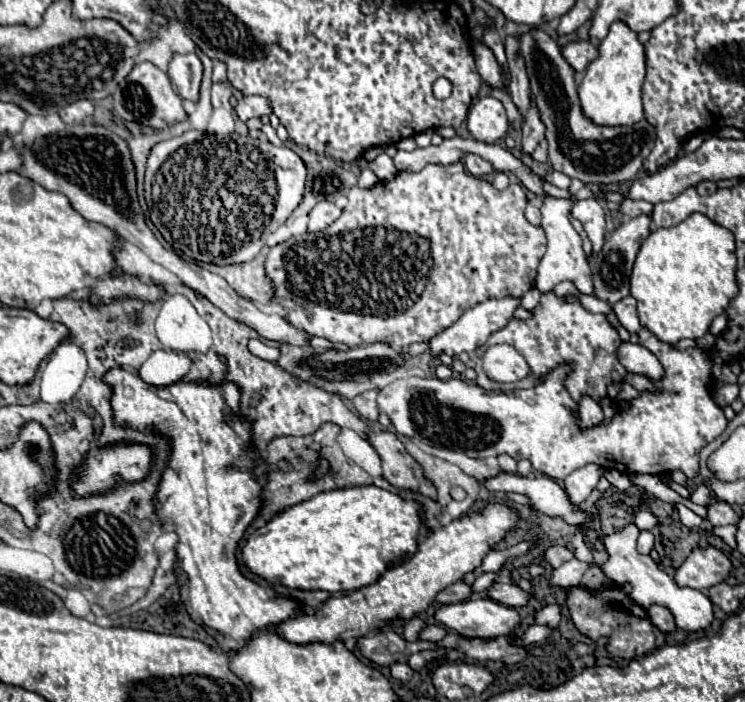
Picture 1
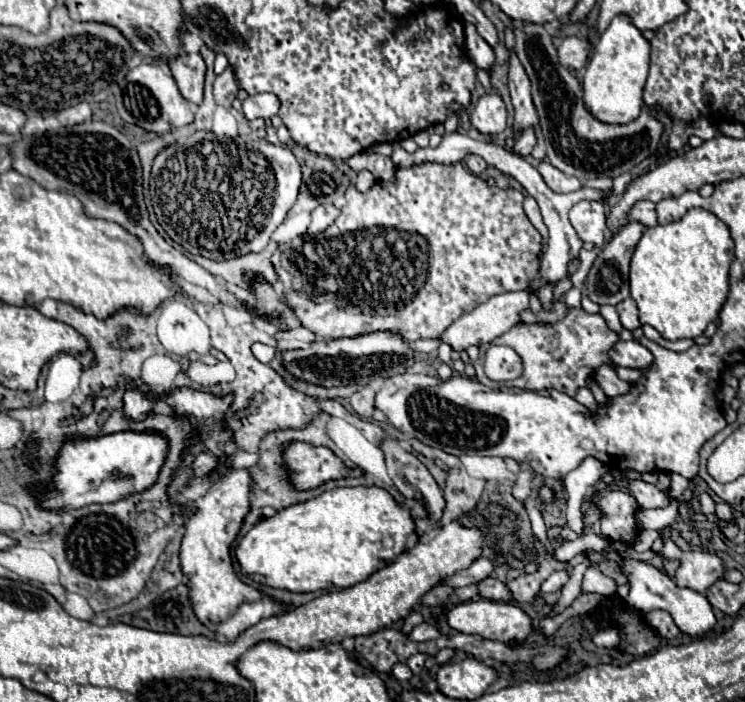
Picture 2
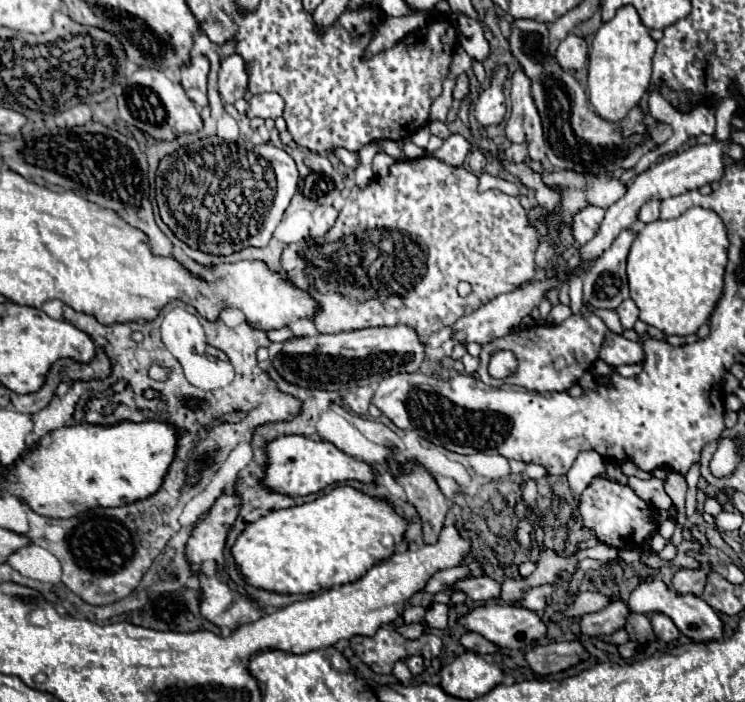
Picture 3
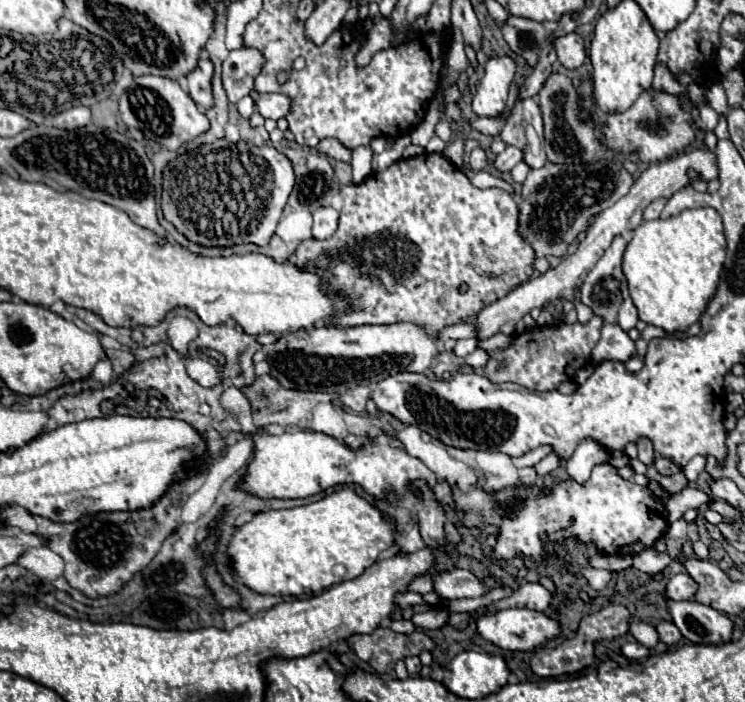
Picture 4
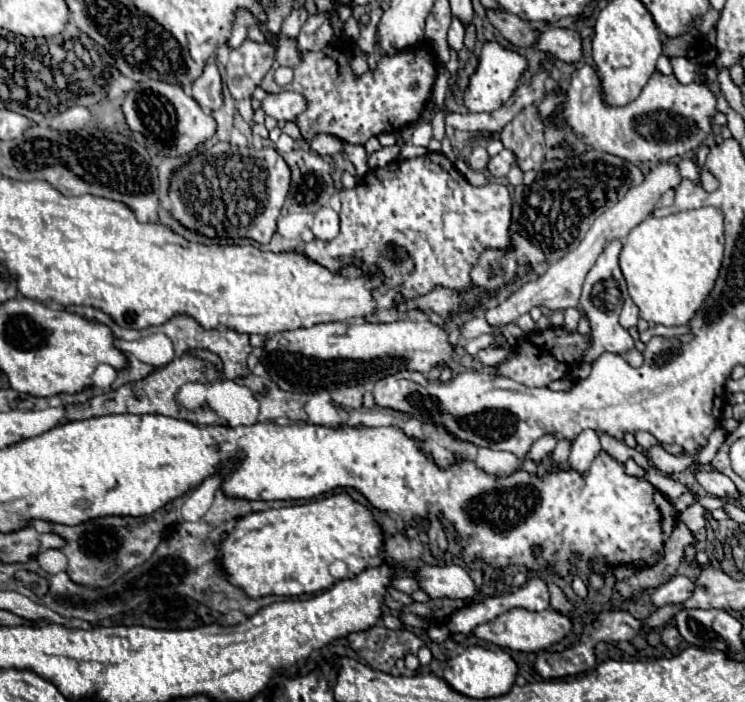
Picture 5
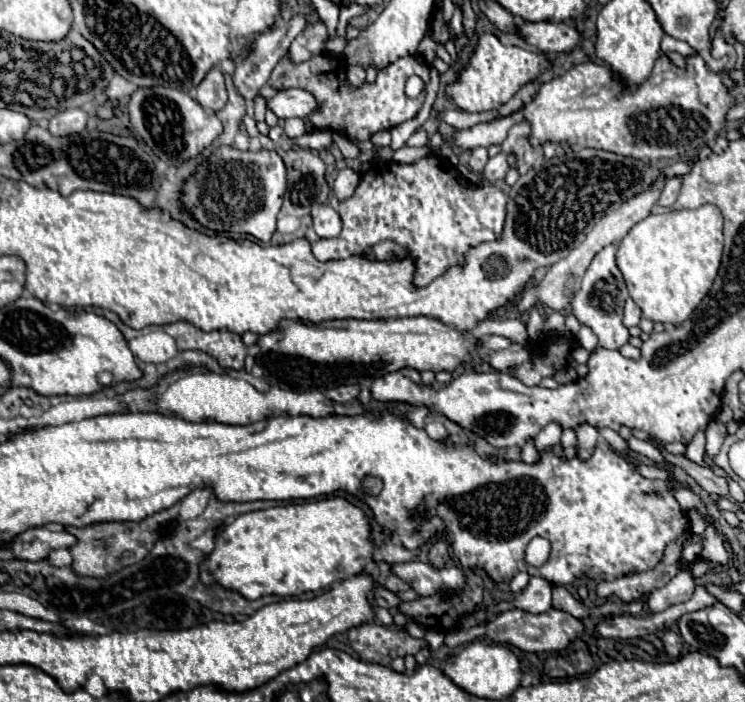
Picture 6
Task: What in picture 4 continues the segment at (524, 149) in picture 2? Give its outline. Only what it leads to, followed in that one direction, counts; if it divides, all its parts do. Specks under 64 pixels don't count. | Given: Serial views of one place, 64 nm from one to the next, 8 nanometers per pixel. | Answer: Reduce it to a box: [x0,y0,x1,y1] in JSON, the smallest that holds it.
[496,146,524,170]

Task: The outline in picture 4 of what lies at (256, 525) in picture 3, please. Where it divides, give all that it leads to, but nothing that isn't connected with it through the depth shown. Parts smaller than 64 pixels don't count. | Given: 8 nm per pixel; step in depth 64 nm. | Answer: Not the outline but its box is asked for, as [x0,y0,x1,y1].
[228,488,395,596]

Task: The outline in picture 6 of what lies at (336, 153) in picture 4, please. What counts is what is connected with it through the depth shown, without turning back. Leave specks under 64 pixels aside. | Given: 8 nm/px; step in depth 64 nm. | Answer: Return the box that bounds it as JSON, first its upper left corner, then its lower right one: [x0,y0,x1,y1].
[294,130,332,150]

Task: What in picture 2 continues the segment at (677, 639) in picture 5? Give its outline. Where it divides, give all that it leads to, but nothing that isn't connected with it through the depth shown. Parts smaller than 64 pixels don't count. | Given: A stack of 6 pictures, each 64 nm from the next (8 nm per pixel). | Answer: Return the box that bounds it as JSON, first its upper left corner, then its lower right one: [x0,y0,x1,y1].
[648,610,680,638]

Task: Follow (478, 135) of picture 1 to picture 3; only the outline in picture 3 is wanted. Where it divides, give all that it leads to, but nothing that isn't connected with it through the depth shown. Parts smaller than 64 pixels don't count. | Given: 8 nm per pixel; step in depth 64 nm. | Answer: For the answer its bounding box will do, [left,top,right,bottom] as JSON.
[476,82,506,128]

